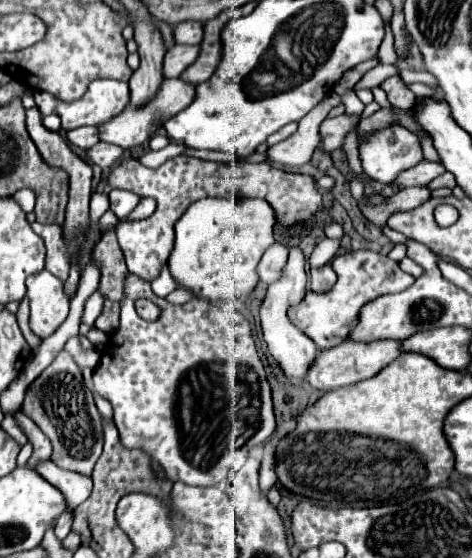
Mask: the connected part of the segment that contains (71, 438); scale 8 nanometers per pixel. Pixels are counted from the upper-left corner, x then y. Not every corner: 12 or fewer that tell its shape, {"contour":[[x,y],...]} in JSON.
{"contour":[[66,351],[28,387],[22,413],[58,467],[88,477],[102,417]]}

